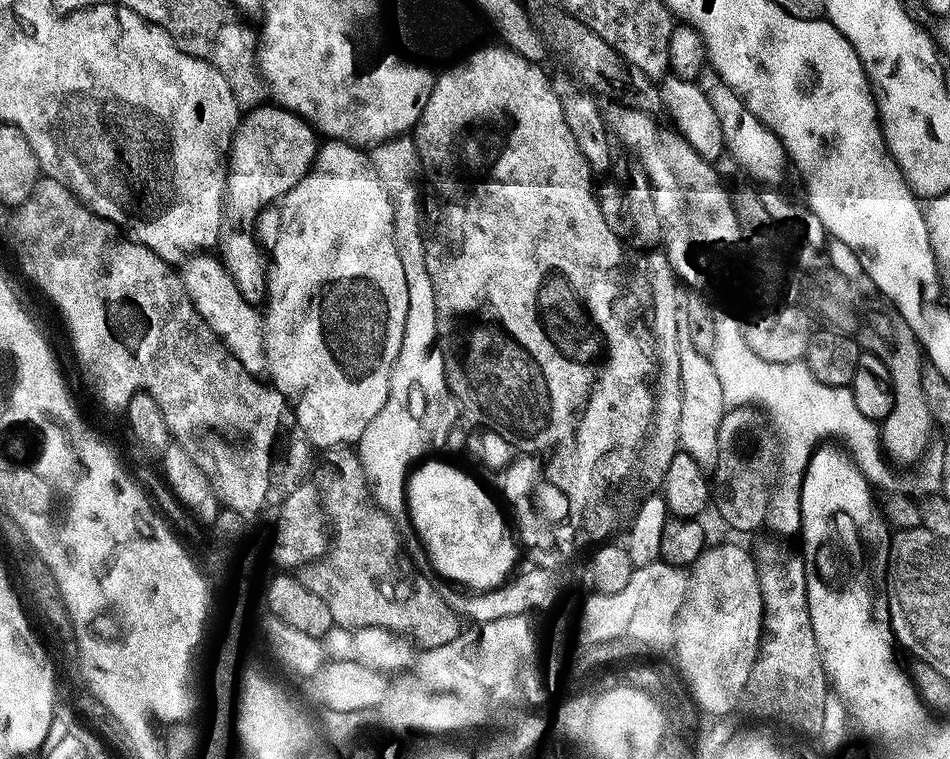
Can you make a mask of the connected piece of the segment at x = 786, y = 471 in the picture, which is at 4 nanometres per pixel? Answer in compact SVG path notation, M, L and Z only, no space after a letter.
M717 315L716 331L714 333L714 350L710 357L714 371L718 373L718 383L722 386L725 405L734 408L761 409L772 425L777 441L780 445L780 470L778 487L773 491L768 507L767 527L777 532L777 537L792 538L800 535L800 483L804 481L804 472L808 468L808 461L812 459L813 449L821 442L827 441L830 436L837 436L839 443L850 453L855 465L868 477L869 481L876 482L884 476L882 448L878 443L877 421L866 418L866 414L858 411L854 406L851 387L835 388L818 382L803 362L794 364L771 364L766 358L758 358L754 350L746 346L744 338L744 324L736 316Z

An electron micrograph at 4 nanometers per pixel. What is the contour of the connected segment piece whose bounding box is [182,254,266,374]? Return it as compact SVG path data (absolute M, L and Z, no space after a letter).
M212 254L189 256L182 264L184 289L194 302L198 314L210 326L210 330L238 358L238 362L250 373L260 374L265 371L264 362L264 324L259 311L238 294L238 286L234 286L234 278L224 269L224 265Z

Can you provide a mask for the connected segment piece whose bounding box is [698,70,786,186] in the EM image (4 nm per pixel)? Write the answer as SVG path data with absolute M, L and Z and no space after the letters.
M705 70L698 83L706 98L710 98L710 106L714 106L718 122L722 122L722 138L727 155L732 155L736 159L736 164L742 171L749 172L752 176L768 176L769 182L772 183L769 185L779 185L776 183L780 179L785 179L784 164L786 168L782 142L757 116L750 114L748 107L733 94L726 82L722 82L722 78L716 72Z

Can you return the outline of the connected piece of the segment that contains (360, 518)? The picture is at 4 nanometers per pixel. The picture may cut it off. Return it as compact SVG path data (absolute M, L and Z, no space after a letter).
M351 447L329 448L323 453L324 460L328 463L328 473L322 476L322 507L324 509L324 518L330 529L330 543L328 551L324 555L313 562L306 564L299 569L298 579L306 586L306 590L310 590L313 594L318 594L318 598L322 598L322 602L326 602L326 606L330 606L330 614L332 622L338 628L362 628L376 626L385 628L394 634L404 637L405 640L411 642L417 649L431 650L438 646L446 646L446 642L454 642L454 638L458 638L462 631L461 617L456 615L454 610L450 610L450 606L446 606L446 598L442 598L442 594L438 594L436 587L430 582L430 578L426 578L426 574L420 572L421 565L414 563L411 556L408 555L406 541L401 535L401 529L398 527L397 521L393 520L389 514L372 495L372 486L368 483L368 475L364 469L364 464L360 460L359 451L353 450Z

